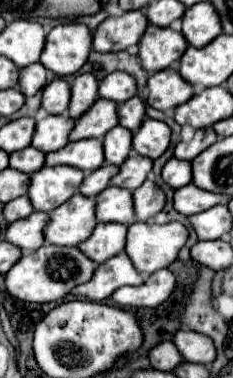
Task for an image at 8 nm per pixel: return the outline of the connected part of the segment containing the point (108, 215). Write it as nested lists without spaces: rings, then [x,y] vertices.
[[[106,187],[96,199],[96,221],[100,223],[134,223],[132,193],[128,189]]]

